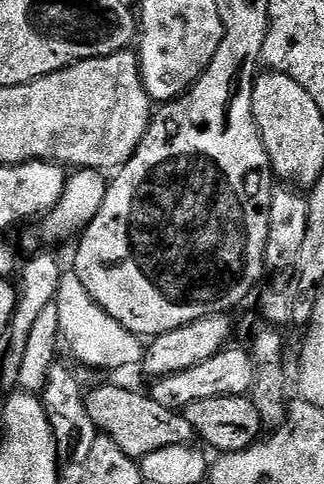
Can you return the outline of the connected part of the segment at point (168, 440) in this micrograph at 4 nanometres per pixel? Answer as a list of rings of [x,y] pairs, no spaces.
[[[99,386],[95,391],[88,393],[85,398],[87,405],[87,418],[96,426],[96,431],[102,432],[106,437],[121,448],[130,458],[144,458],[149,452],[161,452],[170,446],[180,445],[179,426],[175,423],[176,415],[172,411],[155,405],[150,400],[138,398],[119,386]]]

